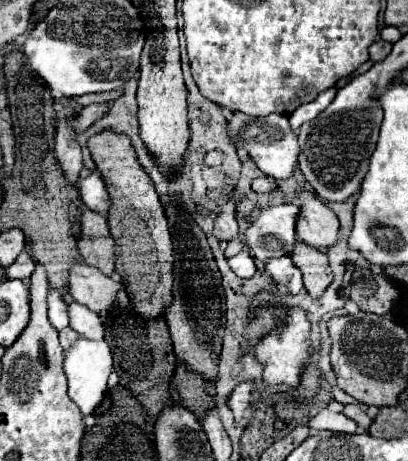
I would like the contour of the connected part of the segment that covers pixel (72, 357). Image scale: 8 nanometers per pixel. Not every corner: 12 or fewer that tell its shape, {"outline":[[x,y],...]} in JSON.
{"outline":[[80,337],[64,355],[68,395],[84,415],[104,399],[110,347]]}

